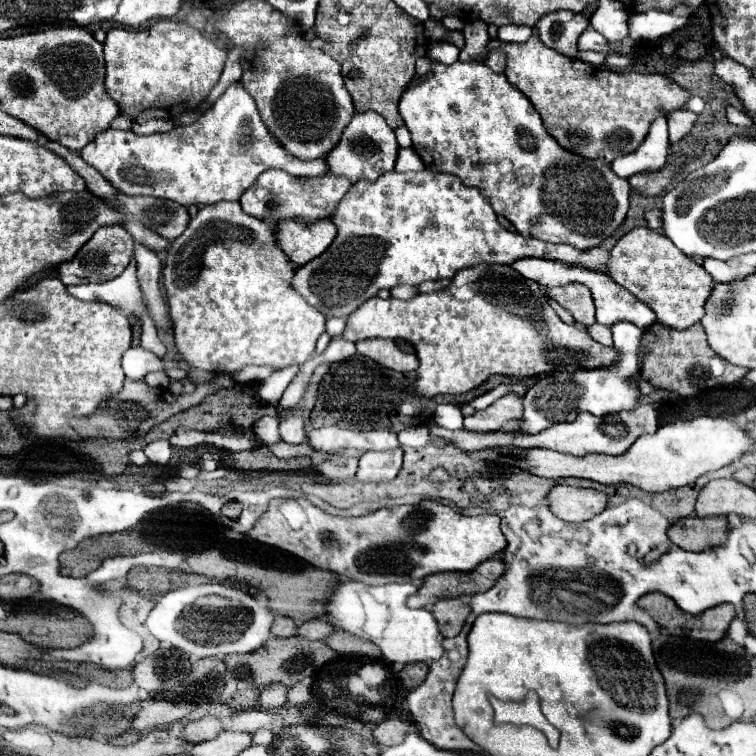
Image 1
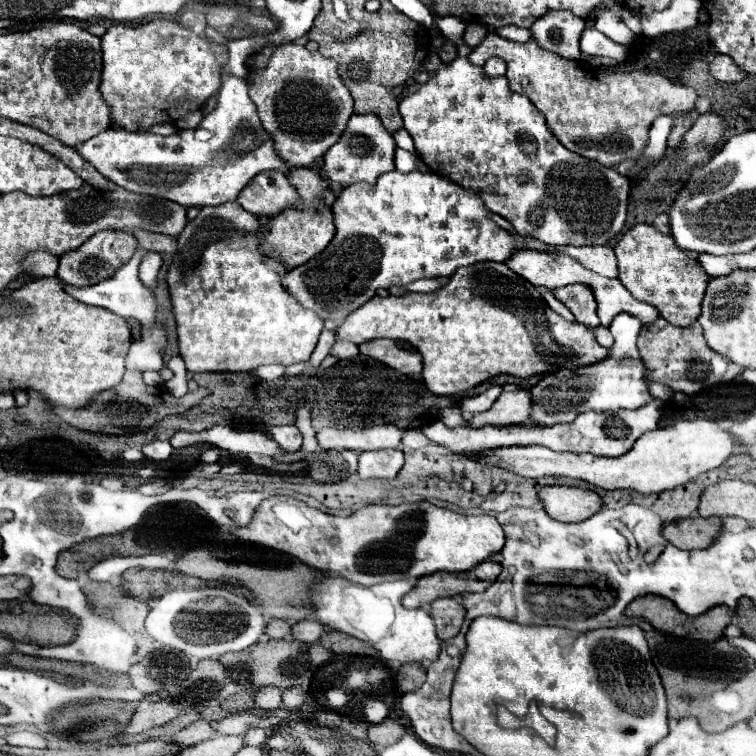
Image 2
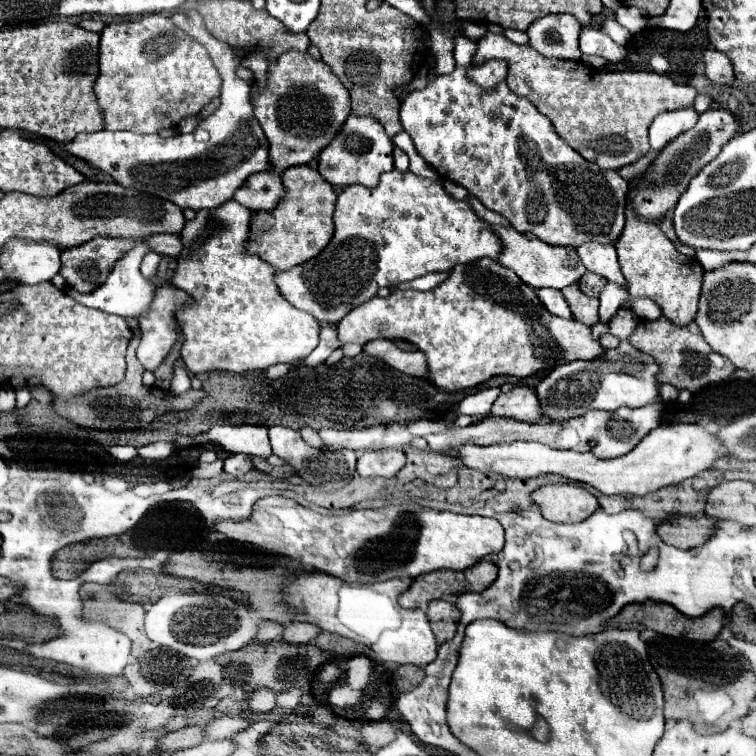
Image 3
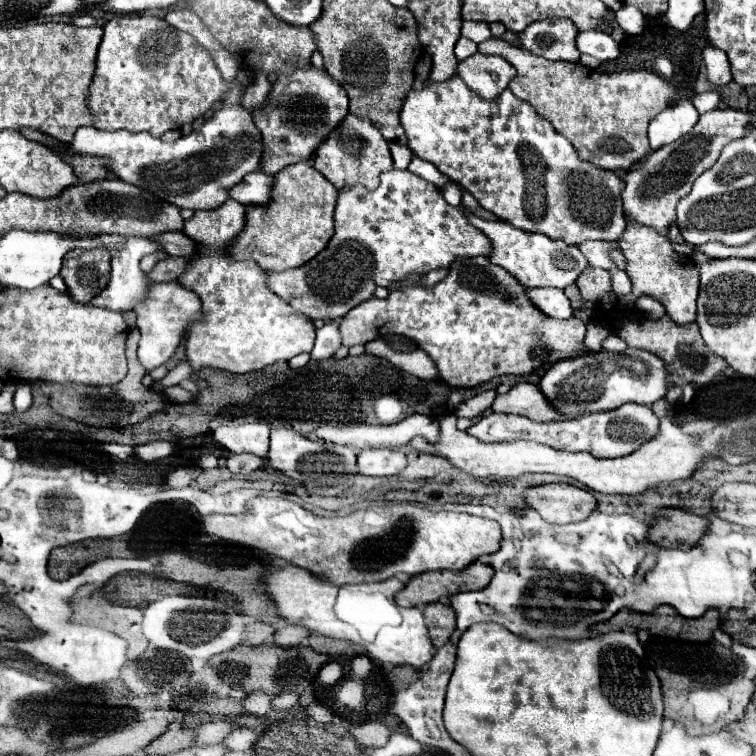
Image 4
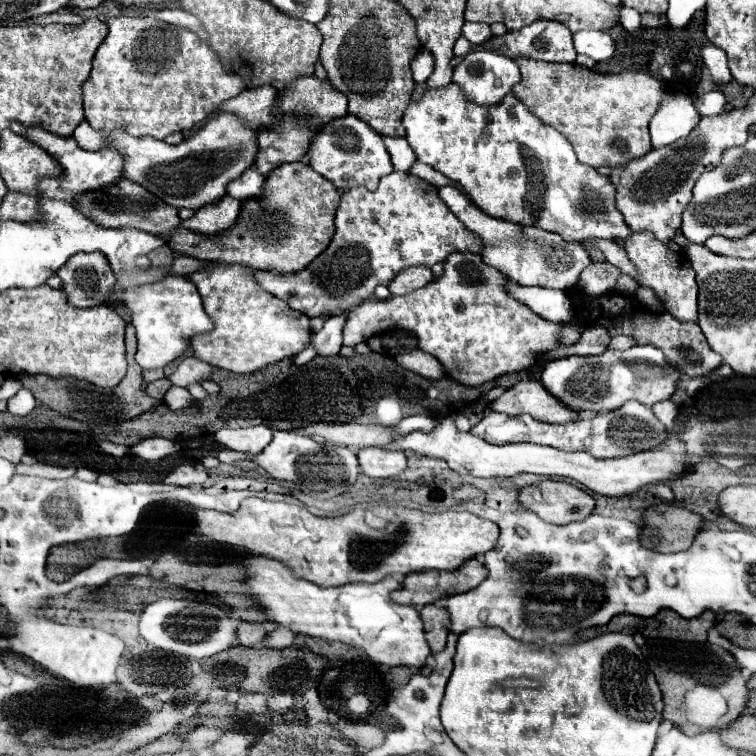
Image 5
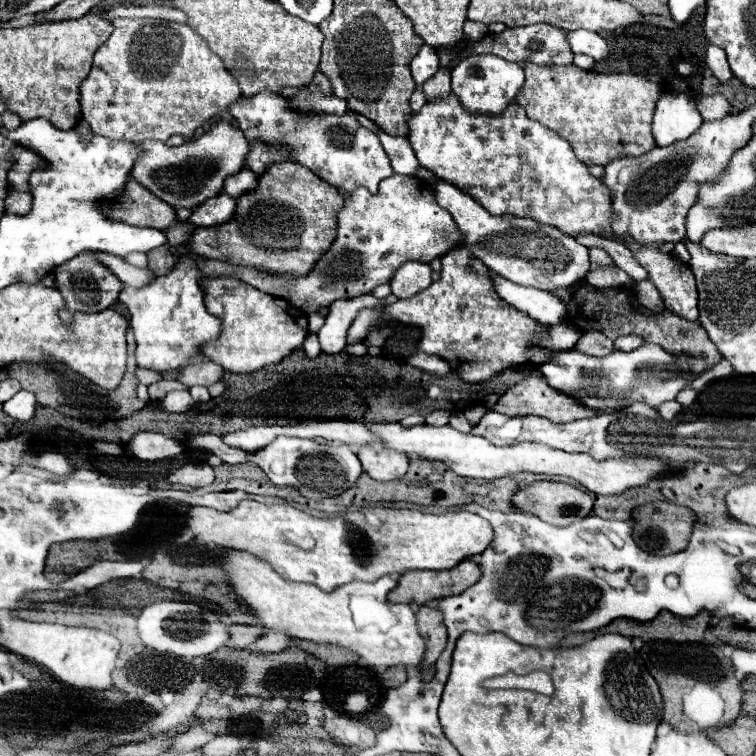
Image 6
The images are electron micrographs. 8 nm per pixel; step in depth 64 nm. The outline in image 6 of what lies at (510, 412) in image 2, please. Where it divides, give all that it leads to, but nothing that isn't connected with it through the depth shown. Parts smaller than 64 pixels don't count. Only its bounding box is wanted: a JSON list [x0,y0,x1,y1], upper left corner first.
[492,378,596,422]

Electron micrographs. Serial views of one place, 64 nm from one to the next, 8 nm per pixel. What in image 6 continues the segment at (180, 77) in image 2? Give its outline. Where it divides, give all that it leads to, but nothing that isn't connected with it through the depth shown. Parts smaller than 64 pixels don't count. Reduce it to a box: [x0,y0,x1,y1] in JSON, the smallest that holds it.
[80,18,242,142]

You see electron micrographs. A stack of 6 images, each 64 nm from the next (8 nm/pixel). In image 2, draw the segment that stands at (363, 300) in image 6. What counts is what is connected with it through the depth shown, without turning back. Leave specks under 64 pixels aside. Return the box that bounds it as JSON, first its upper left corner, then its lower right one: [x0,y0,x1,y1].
[306,330,336,368]

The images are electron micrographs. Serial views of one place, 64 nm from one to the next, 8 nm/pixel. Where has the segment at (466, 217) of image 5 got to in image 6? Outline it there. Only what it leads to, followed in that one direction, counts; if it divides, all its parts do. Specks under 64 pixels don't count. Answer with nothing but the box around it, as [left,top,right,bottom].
[434,180,590,290]

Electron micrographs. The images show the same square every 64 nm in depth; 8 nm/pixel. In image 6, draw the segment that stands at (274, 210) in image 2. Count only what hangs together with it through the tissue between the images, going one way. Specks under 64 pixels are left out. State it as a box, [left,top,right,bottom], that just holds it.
[224,168,258,198]

